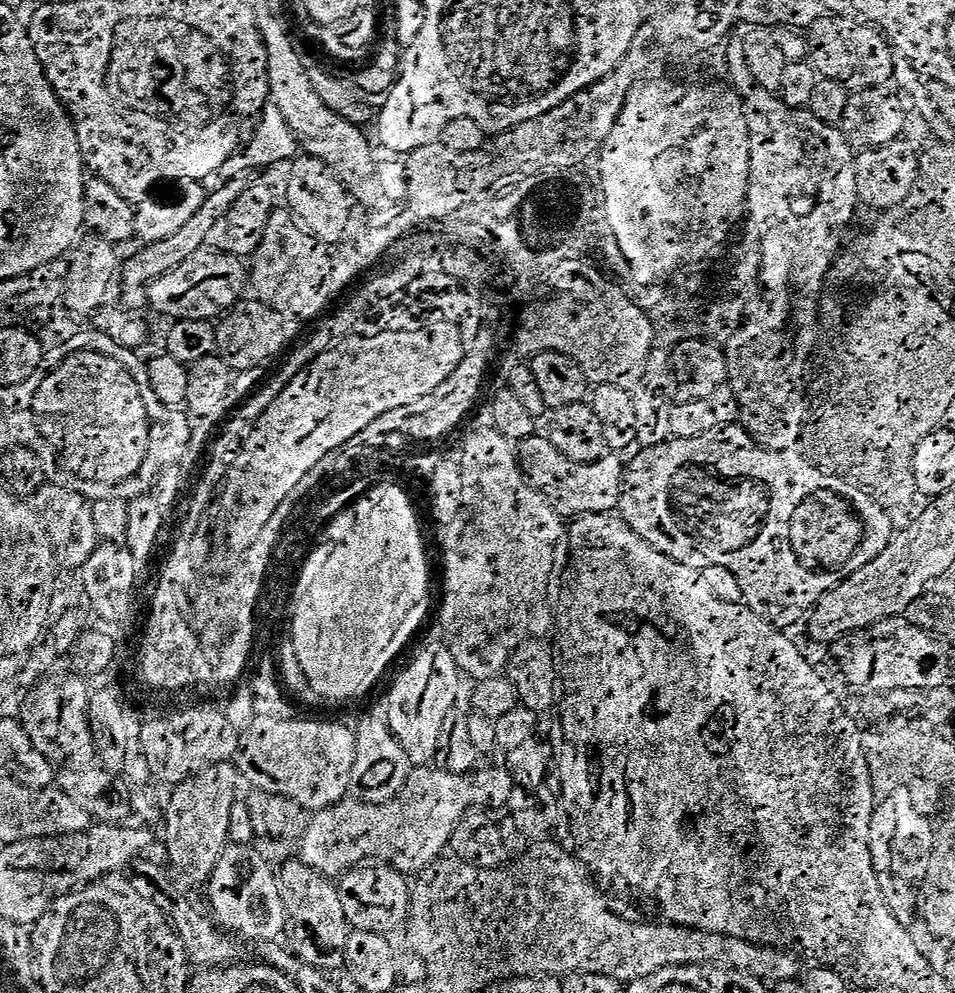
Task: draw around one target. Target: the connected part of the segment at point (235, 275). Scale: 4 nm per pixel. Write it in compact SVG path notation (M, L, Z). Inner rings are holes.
M201 250L190 254L190 258L186 258L186 262L179 264L173 272L162 274L154 283L149 284L148 304L154 311L169 316L169 321L172 322L177 320L215 321L245 295L249 280L249 269L241 257Z

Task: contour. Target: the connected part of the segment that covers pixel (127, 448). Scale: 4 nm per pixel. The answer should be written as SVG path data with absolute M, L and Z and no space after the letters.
M75 352L68 356L44 379L42 386L38 386L32 409L42 438L50 442L61 465L78 474L78 478L86 478L86 482L121 484L138 474L150 442L146 402L135 376L114 362L114 358L106 358L101 352Z

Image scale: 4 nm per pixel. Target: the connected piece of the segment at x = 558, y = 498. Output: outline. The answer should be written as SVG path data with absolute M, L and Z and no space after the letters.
M537 434L515 445L520 458L520 470L529 484L536 488L554 506L559 516L575 518L590 514L612 514L620 507L620 490L624 486L625 461L616 454L606 454L600 460L587 464L566 458L555 448L547 435Z

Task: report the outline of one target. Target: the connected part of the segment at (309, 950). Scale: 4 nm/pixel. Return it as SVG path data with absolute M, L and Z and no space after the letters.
M293 858L276 872L278 894L284 903L284 936L290 951L302 962L329 974L345 967L346 942L350 925L346 910L342 910L339 887L318 870L306 866L304 861Z

